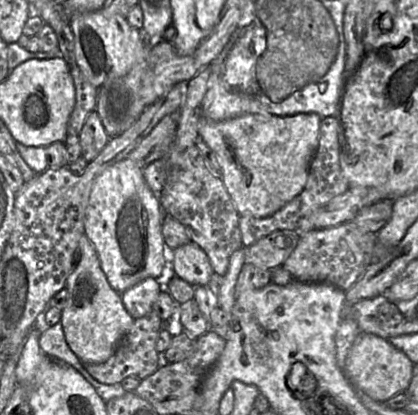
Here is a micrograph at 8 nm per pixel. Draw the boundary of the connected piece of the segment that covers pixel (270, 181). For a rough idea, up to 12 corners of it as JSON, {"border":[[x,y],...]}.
{"border":[[201,116],[240,215],[303,190],[321,120]]}

